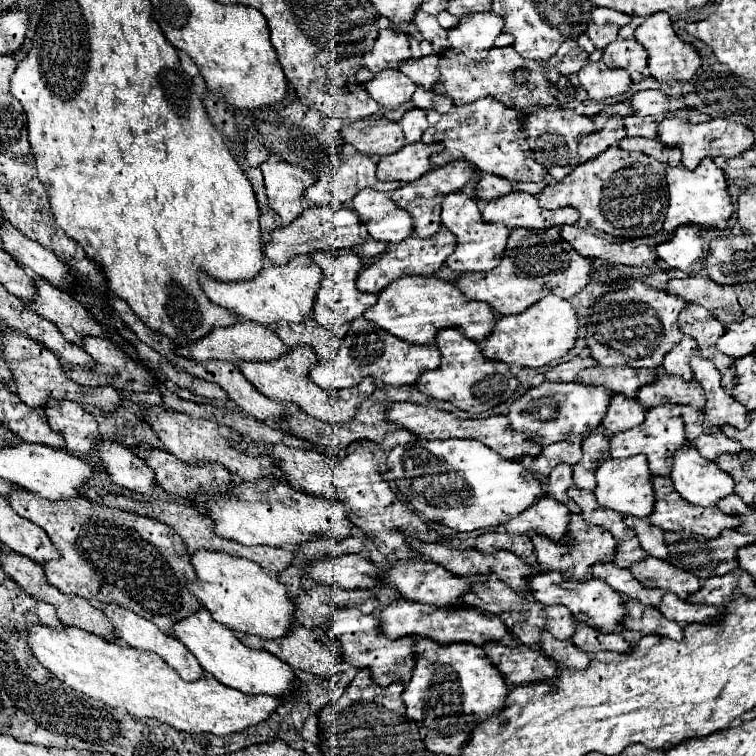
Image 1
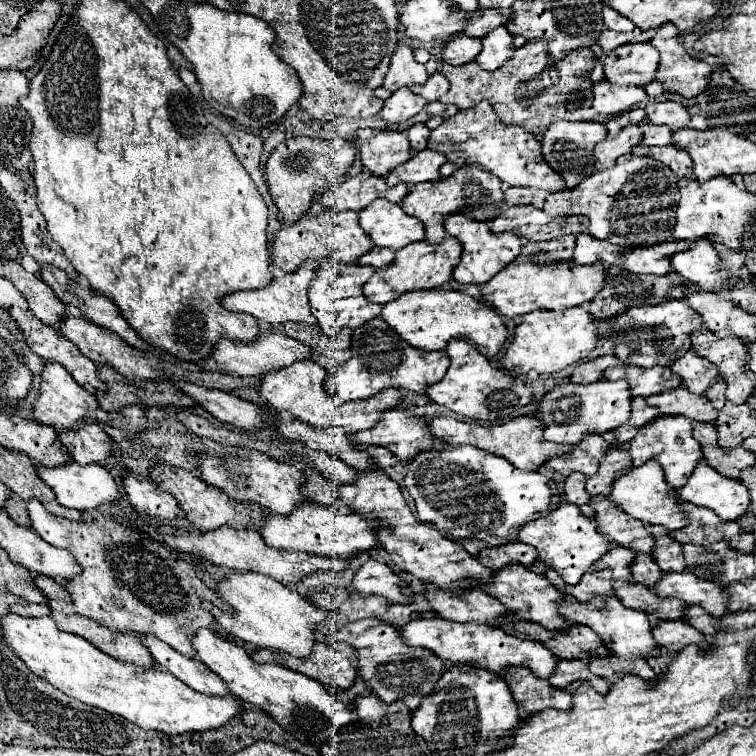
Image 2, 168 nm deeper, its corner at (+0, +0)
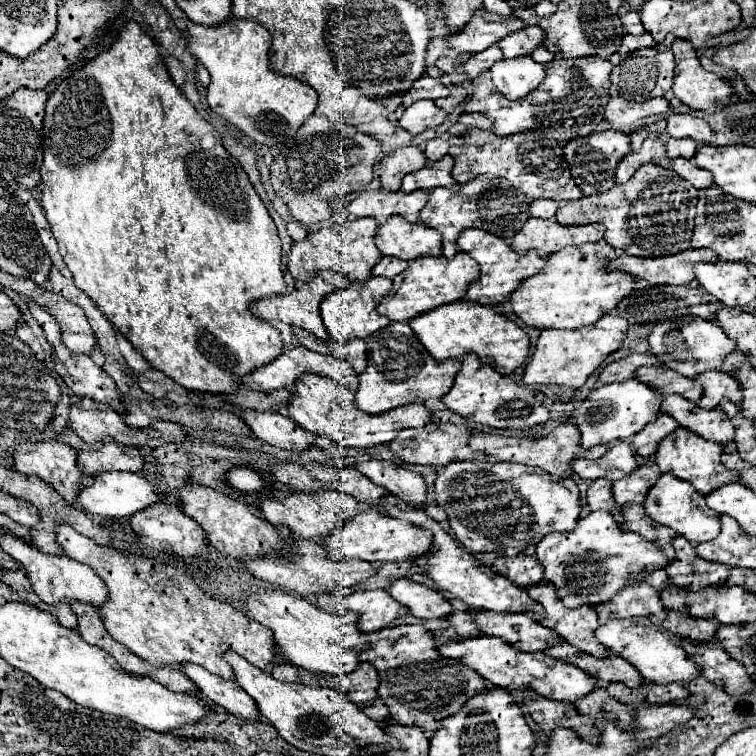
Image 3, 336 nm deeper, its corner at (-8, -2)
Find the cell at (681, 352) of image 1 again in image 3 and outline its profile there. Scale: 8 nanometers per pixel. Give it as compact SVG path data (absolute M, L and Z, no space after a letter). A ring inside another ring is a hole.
M717 369L705 371L693 379L699 379L699 383L703 387L703 397L699 399L699 407L703 407L703 409L715 409L723 397L729 397L735 403L741 401L739 383L723 371L717 371Z

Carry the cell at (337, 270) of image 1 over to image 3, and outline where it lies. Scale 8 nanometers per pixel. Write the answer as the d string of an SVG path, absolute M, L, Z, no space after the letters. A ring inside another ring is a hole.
M369 277L363 283L351 281L345 289L341 291L333 291L329 295L325 295L325 299L321 301L321 317L323 323L327 327L327 333L339 341L339 343L347 343L355 337L367 337L373 331L379 331L381 327L387 327L391 321L383 315L377 313L377 303L383 299L383 295L387 295L391 291L393 281L387 277Z

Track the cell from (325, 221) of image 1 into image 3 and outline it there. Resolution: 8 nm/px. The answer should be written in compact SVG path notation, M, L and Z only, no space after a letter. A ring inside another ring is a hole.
M369 217L345 221L341 225L335 223L331 227L311 231L303 241L295 241L291 245L291 251L287 257L289 273L299 281L311 281L313 275L317 275L317 271L333 269L337 273L347 275L347 279L351 281L365 281L371 277L373 265L379 263L379 259L383 257L373 241L375 231L377 231L377 221Z

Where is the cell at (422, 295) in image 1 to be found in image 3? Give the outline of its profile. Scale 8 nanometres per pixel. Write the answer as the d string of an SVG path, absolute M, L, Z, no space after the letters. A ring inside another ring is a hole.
M469 299L453 301L443 307L435 307L425 311L423 315L415 315L407 321L407 325L415 331L417 339L425 345L425 349L439 361L461 359L467 353L477 353L481 361L493 365L501 375L513 373L529 355L529 337L527 333L505 315L499 315L489 305L473 303Z

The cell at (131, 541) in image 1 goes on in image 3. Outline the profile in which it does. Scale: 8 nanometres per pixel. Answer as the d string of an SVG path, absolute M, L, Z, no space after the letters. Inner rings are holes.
M61 521L57 527L57 543L65 555L89 565L107 585L109 597L97 607L109 635L131 649L151 665L175 665L183 661L197 663L207 671L233 679L229 663L223 661L223 651L231 649L245 657L255 667L263 669L275 657L273 633L237 611L233 605L217 601L201 591L185 571L161 563L159 559L147 559L143 555L123 553L115 547L103 547L93 539L77 533L69 523Z

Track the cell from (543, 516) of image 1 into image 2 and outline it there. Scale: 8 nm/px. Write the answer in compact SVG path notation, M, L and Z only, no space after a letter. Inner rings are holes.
M561 503L559 509L547 513L545 517L541 517L537 521L523 525L519 531L519 541L533 545L539 553L539 559L547 567L555 569L567 585L577 585L581 581L581 577L589 571L589 567L611 549L611 541L607 541L597 531L597 523L593 519L585 517L579 511L579 507L571 505L571 503Z

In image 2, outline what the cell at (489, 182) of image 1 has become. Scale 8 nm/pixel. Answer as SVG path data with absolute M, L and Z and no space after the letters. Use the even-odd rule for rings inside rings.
M507 187L505 189L505 203L507 205L531 205L535 203L533 191L525 187Z

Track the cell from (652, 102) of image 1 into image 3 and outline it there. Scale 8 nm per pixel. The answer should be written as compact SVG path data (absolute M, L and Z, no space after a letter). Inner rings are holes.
M671 113L667 119L667 133L671 137L691 137L697 143L715 143L715 133L705 119L693 113Z

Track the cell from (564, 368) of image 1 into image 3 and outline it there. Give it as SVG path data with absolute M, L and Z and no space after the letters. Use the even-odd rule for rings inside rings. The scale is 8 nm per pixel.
M633 353L633 355L627 355L619 361L613 361L613 363L607 363L603 367L603 371L599 373L599 381L601 383L617 383L617 381L625 381L629 377L633 377L633 373L641 367L641 365L661 365L661 361L649 353L641 355L641 353Z

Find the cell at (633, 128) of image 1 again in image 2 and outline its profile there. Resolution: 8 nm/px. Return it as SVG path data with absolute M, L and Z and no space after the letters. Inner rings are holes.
M645 121L645 123L641 123L641 129L643 129L643 143L645 145L669 145L671 143L673 127L653 125L653 123Z

